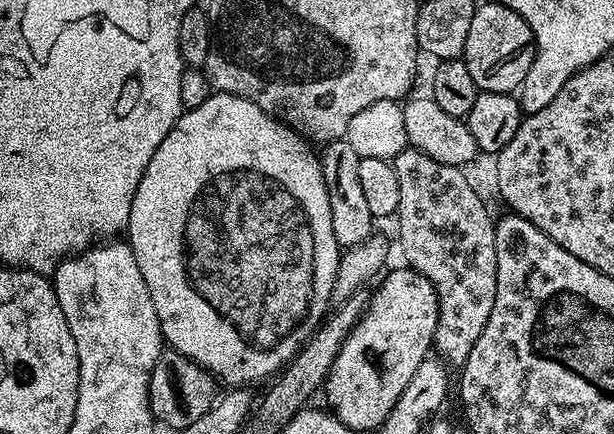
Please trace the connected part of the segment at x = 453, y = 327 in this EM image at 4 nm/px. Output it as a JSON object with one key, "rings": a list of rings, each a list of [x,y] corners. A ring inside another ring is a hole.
{"rings":[[[410,148],[401,151],[393,165],[401,187],[397,221],[406,265],[425,276],[439,297],[433,350],[448,367],[459,368],[473,352],[497,296],[495,222],[460,167],[441,164]]]}

